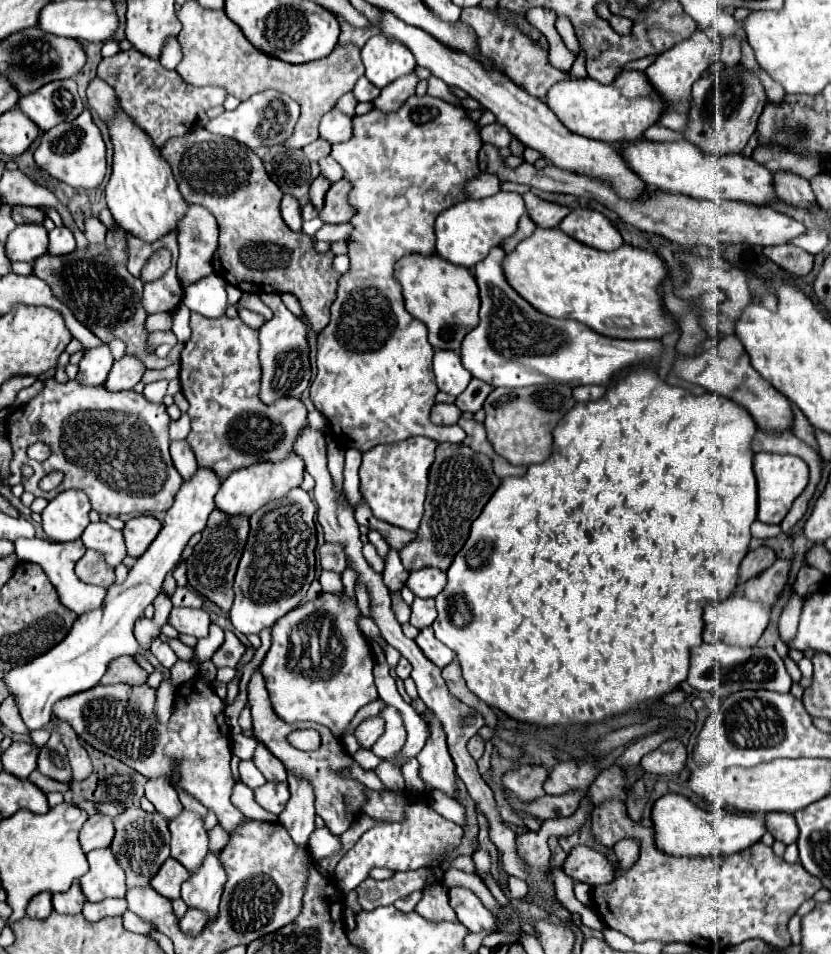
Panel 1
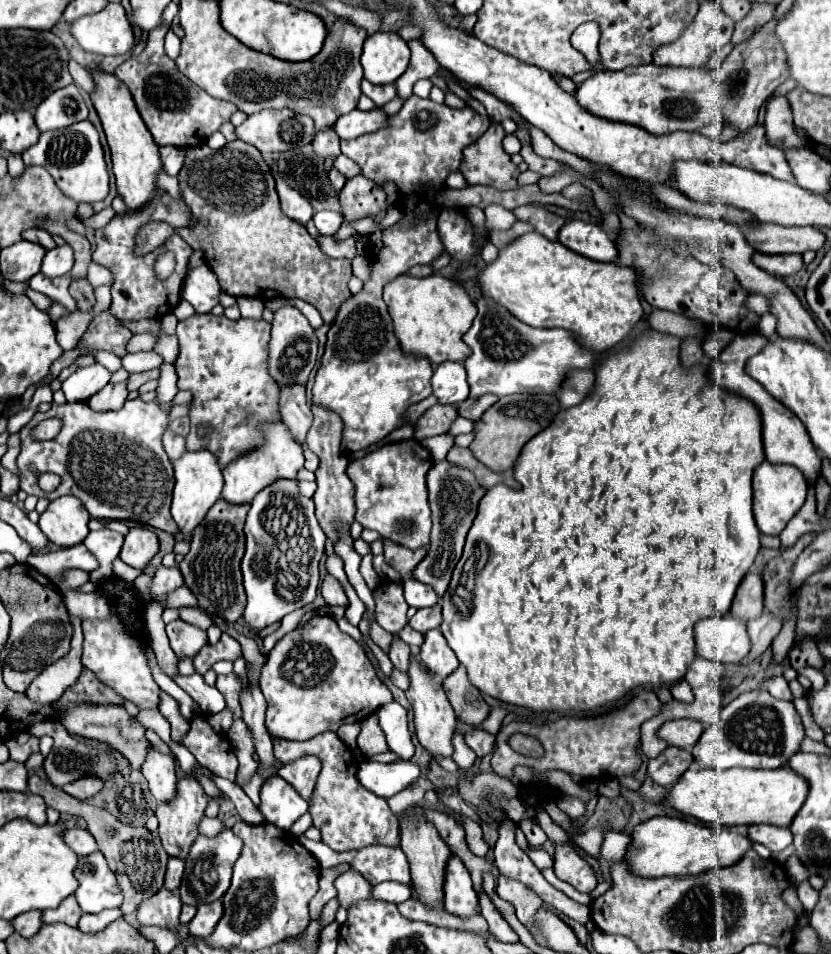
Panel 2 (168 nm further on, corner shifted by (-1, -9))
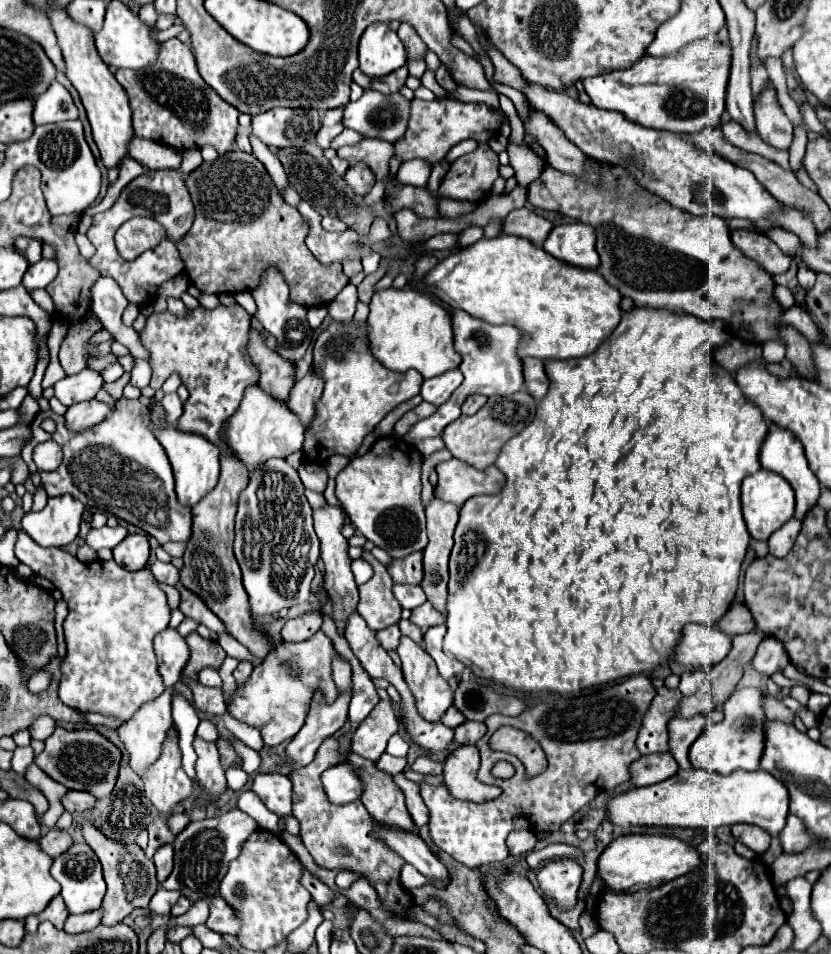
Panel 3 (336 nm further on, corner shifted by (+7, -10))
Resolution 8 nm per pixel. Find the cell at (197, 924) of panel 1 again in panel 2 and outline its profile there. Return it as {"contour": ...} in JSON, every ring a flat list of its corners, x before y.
{"contour":[[214,901,208,905,200,905,196,917,188,923,188,931,194,937,206,937,206,933,212,933,214,925,222,917,222,901]]}

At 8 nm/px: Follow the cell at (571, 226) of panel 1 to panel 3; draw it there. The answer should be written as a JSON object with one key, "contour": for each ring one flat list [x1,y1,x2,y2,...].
{"contour":[[580,222,554,226,544,240,544,250,560,262,576,268,596,268,600,258,596,254,596,236,590,226]]}

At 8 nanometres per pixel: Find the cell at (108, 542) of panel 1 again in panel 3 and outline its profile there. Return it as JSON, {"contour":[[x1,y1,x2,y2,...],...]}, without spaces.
{"contour":[[102,526,102,528,92,528,86,536,86,542,90,546,94,546,94,550,100,550,100,548,114,548,118,542,122,542,124,538,128,536,128,530,124,526,116,526,116,528,110,528,110,526]]}

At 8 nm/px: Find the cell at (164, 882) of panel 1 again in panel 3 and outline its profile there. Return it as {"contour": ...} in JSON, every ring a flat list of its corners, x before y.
{"contour":[[172,844,162,846,154,854,154,864,156,864,156,870,158,870,158,882,164,882,170,876,170,872,172,872,172,856,174,856]]}

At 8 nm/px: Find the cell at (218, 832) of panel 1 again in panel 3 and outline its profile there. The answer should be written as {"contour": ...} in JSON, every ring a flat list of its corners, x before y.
{"contour":[[172,814,170,818,168,818,168,830,172,832,172,834,180,834,180,830,184,830,184,826,188,824,188,816,186,814]]}

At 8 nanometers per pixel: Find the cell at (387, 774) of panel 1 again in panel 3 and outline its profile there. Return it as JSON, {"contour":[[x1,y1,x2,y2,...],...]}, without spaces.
{"contour":[[402,774,392,776,392,780,404,792,404,796,406,796,406,808,408,808,408,814,410,814,414,826,416,828,424,826,428,822,428,808,424,806,422,798,420,798,420,792,416,790,416,782,410,782]]}

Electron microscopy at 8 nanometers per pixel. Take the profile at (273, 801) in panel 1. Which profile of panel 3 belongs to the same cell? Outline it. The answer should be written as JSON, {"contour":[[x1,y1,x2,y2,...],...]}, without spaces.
{"contour":[[256,774,252,790,262,798,268,810,278,816,286,816,292,812,290,792,292,782,284,774]]}

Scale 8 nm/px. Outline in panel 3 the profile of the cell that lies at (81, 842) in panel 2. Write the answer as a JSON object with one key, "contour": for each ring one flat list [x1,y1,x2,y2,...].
{"contour":[[52,828,46,836,42,836,38,840,40,848,50,856,50,858,58,858,64,850,68,850,68,846,72,846,72,838,66,830,58,830,58,828]]}

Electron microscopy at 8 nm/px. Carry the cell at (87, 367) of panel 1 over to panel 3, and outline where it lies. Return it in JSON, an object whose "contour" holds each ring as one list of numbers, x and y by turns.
{"contour":[[86,368,80,374,74,376,66,376,64,380,54,384,56,390,56,398,64,404,64,406,72,406,76,402,86,402,92,400,96,396,96,392,102,388,104,380,98,372]]}

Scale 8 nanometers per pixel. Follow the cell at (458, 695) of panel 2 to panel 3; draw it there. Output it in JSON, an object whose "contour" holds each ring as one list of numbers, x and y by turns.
{"contour":[[450,706,450,708,444,712,444,716,440,718,440,722,442,722,444,726,448,726,448,728,456,728,456,726,460,726,464,720,466,720,466,718,464,718,454,706]]}

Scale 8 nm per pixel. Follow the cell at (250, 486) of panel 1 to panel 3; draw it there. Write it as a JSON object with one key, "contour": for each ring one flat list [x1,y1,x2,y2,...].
{"contour":[[254,384,254,386,248,386,248,390,244,390,242,404,236,410,236,414,230,418,230,426,224,438,230,450,238,454,238,458,242,458,248,472,252,472,260,462,266,462,268,458,274,458,274,456,286,458,288,454,300,450,304,442,304,424,288,408,286,402,272,398,270,394,260,390,260,384]]}

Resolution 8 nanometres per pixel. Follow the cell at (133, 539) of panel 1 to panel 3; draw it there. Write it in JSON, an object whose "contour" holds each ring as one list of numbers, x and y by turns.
{"contour":[[128,534,124,542,114,548,114,560,126,570,140,570,150,556,150,544,144,534]]}

